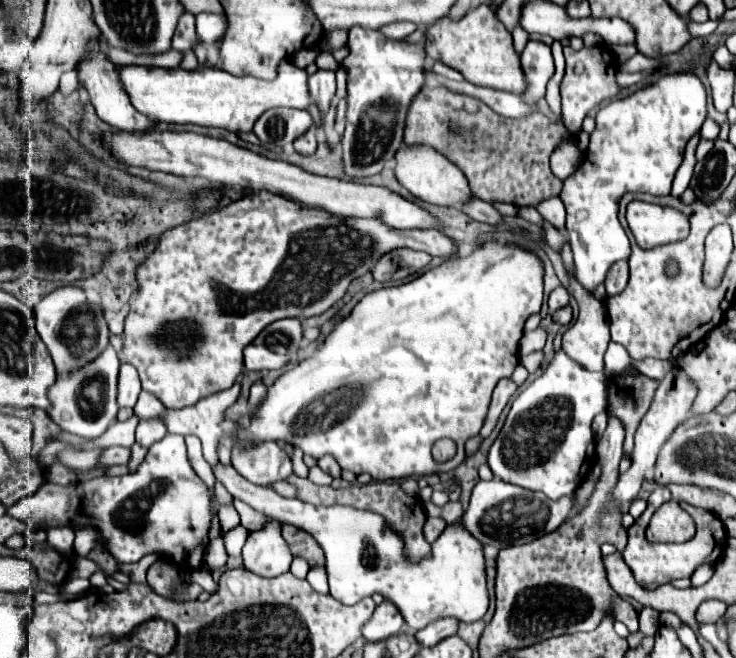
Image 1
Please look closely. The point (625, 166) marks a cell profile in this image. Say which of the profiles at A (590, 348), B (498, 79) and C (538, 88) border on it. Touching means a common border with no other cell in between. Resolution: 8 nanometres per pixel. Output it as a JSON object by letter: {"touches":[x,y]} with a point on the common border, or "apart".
{"A":{"touches":[581,286]},"B":"apart","C":"apart"}

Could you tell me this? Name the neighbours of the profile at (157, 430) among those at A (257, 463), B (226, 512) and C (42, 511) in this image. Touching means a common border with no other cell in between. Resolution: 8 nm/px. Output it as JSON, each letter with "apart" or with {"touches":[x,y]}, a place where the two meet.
{"A":"apart","B":"apart","C":{"touches":[157,442]}}

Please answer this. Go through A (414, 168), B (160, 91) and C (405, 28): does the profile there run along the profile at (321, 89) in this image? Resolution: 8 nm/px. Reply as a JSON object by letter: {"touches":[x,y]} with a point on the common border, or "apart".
{"A":"apart","B":{"touches":[309,90]},"C":"apart"}

